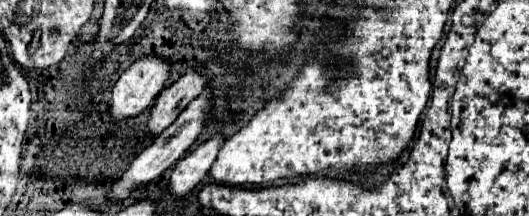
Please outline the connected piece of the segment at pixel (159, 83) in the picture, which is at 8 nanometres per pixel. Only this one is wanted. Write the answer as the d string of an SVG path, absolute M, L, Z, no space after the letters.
M154 56L136 60L114 84L108 102L108 112L114 120L132 118L144 112L164 88L170 72L170 62Z

